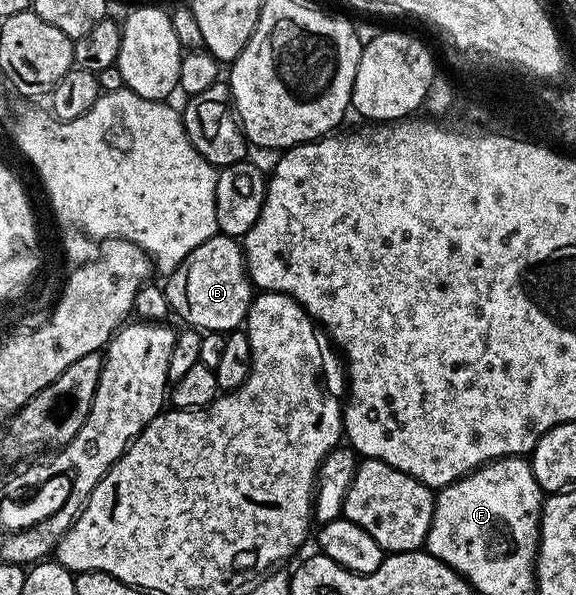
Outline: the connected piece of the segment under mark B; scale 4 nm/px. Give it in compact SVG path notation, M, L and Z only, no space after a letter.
M217 232L213 237L204 239L196 251L182 260L180 267L168 274L164 292L170 313L178 316L183 326L206 333L229 335L235 332L245 322L256 296L239 238Z

